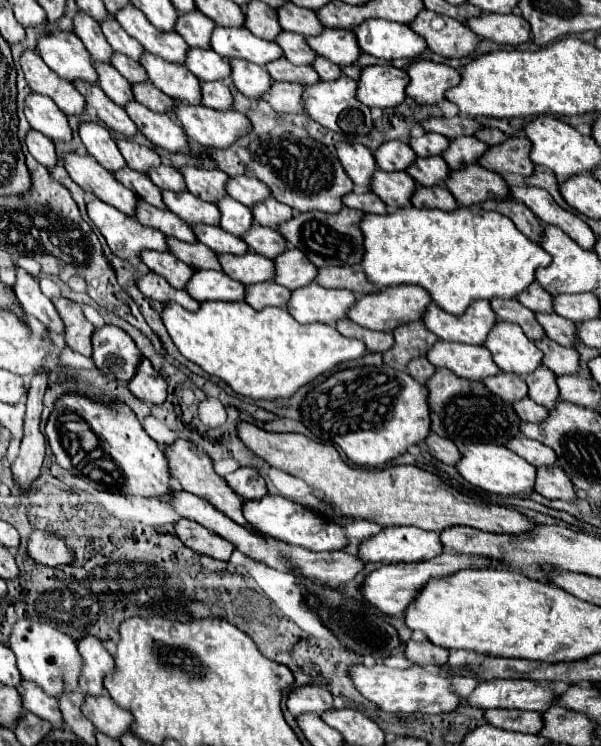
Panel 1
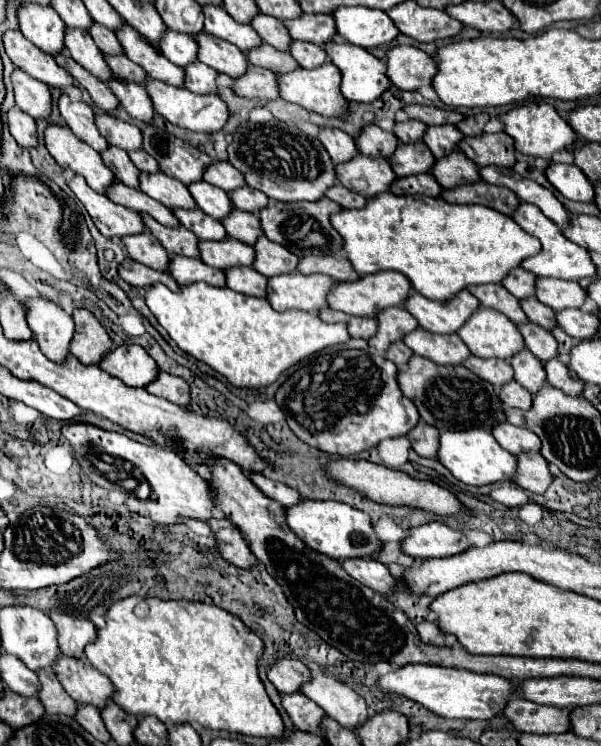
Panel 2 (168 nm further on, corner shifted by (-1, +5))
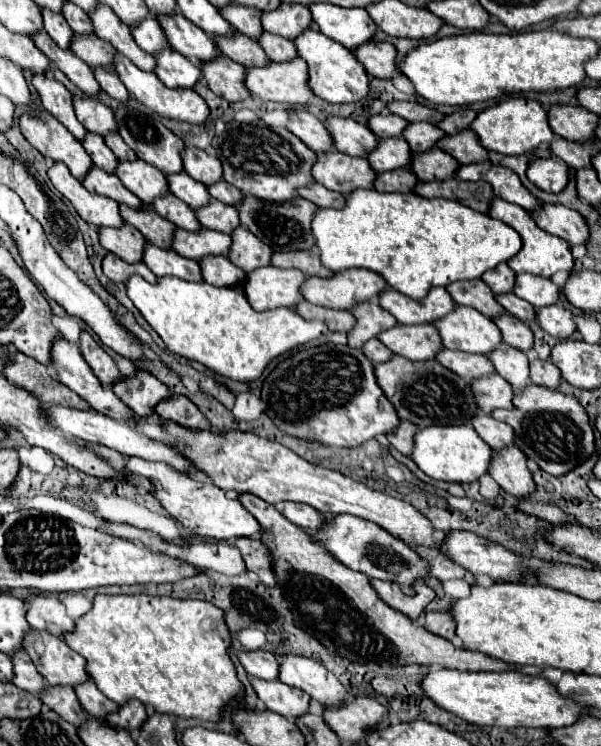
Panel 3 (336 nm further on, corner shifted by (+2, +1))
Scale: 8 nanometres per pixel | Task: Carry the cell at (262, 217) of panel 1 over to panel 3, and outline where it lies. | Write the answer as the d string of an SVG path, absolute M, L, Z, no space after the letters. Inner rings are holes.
M224 181L208 187L208 191L210 191L210 195L212 195L214 199L218 199L218 201L222 201L222 203L226 203L226 205L236 205L236 203L240 203L240 199L244 199L244 195L242 195L236 187L230 187L230 185L224 183Z

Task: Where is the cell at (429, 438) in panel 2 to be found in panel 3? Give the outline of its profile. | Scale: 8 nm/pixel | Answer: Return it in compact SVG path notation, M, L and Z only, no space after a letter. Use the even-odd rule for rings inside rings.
M402 421L400 427L394 433L386 435L386 437L388 437L390 445L394 449L398 449L402 455L410 455L410 451L414 451L414 435L416 435L416 431L418 431L418 427L414 423Z

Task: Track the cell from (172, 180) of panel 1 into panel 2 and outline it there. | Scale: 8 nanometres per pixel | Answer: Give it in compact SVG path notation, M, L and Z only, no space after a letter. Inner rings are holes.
M143 149L139 151L129 151L129 157L133 161L133 165L139 169L139 171L145 171L145 173L155 173L159 167L157 167L157 161Z

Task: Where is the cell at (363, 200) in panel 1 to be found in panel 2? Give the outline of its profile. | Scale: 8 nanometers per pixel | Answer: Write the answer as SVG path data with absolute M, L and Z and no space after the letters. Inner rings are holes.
M341 183L329 187L325 191L325 197L331 199L331 201L335 201L337 205L341 205L343 209L361 209L361 207L365 207L365 201L367 201L361 195L357 195L353 191L349 191L347 187L343 187Z

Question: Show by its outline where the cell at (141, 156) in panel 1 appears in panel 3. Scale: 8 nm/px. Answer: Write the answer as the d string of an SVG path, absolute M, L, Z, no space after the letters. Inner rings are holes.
M74 97L74 109L76 109L78 121L90 133L96 133L100 137L104 137L108 133L118 133L118 123L114 119L114 111L108 109L98 99L90 99L90 97L80 99L80 97Z

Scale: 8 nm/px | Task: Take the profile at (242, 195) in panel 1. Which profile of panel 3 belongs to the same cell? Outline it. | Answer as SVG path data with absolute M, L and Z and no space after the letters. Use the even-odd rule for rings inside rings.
M186 147L182 159L184 159L184 171L196 181L204 183L206 187L222 181L222 163L218 157L212 157L196 147Z

